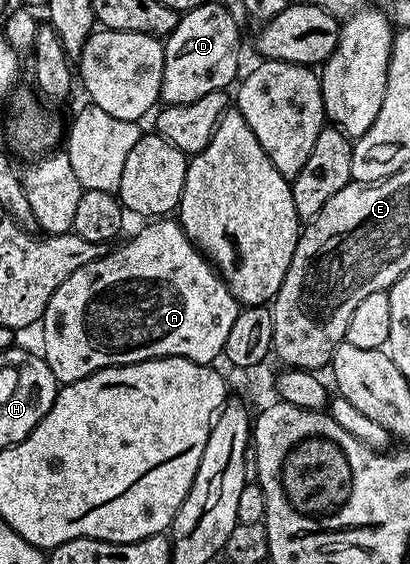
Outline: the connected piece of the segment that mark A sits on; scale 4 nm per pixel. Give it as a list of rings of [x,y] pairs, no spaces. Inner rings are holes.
[[[157,218],[146,224],[149,225],[138,236],[131,237],[126,244],[118,243],[116,245],[118,248],[114,252],[109,252],[106,256],[99,257],[98,260],[90,259],[82,268],[75,270],[57,287],[55,294],[51,294],[45,307],[45,314],[39,321],[39,329],[41,328],[41,344],[45,347],[43,359],[47,362],[53,377],[57,379],[58,385],[74,384],[104,368],[117,368],[120,364],[138,364],[144,360],[162,360],[165,356],[178,356],[196,364],[212,365],[213,359],[224,353],[227,334],[239,311],[237,299],[233,297],[231,290],[221,279],[217,269],[209,263],[205,253],[189,241],[188,234],[181,229],[176,219]]]

